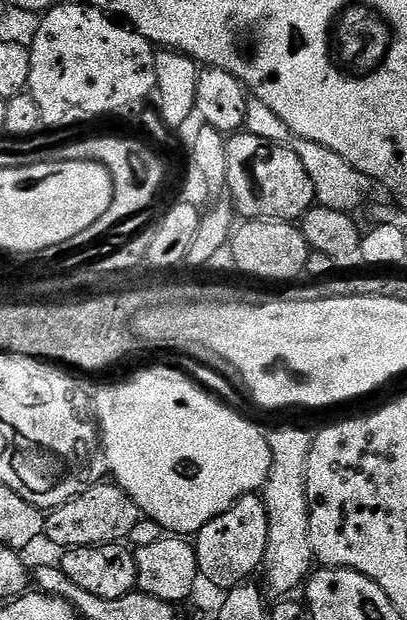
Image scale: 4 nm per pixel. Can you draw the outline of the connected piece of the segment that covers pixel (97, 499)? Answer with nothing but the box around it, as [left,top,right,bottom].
[44,482,143,550]

